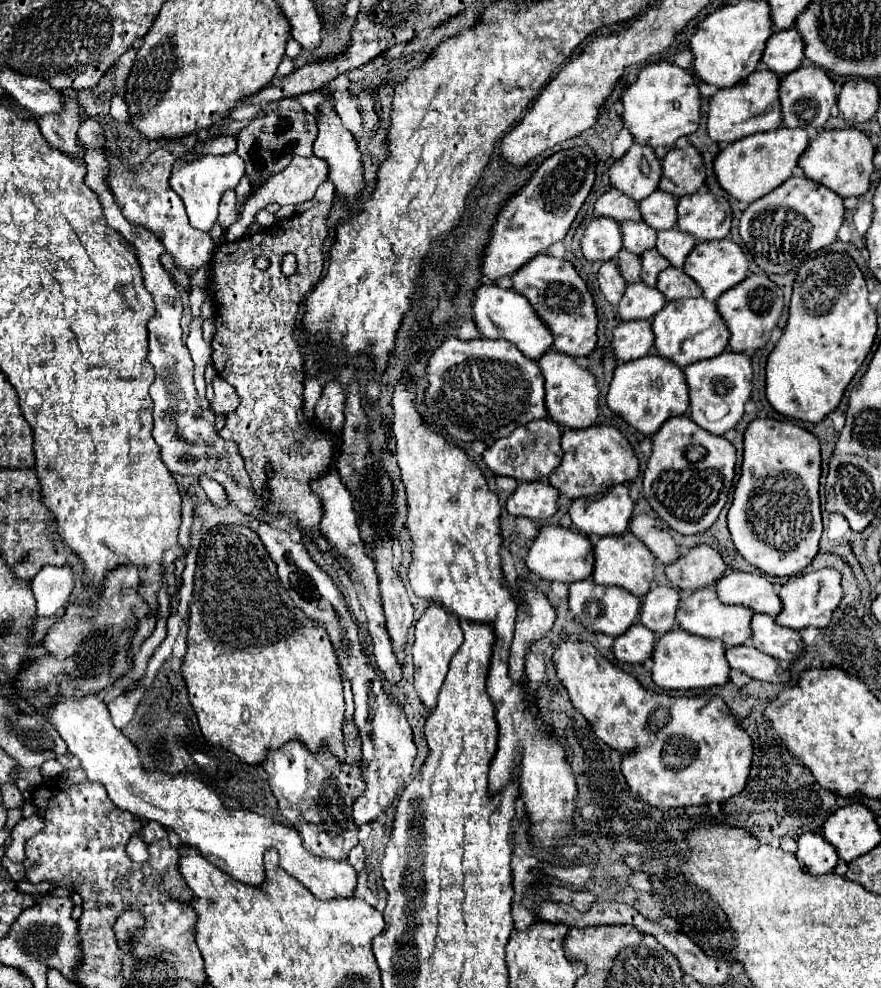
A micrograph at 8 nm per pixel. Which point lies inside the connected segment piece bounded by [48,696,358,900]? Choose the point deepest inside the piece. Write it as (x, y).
(235, 840)

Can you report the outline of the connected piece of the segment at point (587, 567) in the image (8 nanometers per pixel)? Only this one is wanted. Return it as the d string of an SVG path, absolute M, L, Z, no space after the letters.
M542 526L538 536L532 540L528 554L526 554L526 566L530 572L538 574L544 580L550 582L578 582L578 580L586 580L592 574L594 568L594 554L592 554L592 544L586 536L570 530L570 528L562 528L562 526Z

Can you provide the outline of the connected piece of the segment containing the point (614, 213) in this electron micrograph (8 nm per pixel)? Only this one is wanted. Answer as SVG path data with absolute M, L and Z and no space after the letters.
M610 188L608 192L604 192L596 206L594 206L594 216L596 218L614 218L618 222L624 220L640 220L640 212L638 212L638 202L630 200L628 196L624 196L622 192L618 192L616 188Z

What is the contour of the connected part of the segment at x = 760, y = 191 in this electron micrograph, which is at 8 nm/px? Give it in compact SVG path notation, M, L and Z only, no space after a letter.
M776 128L770 132L752 134L748 138L742 138L738 142L732 142L724 146L718 156L714 158L714 172L716 180L732 198L738 202L754 202L774 188L778 188L782 182L786 182L792 174L792 168L796 166L800 154L808 146L808 134L802 128Z

